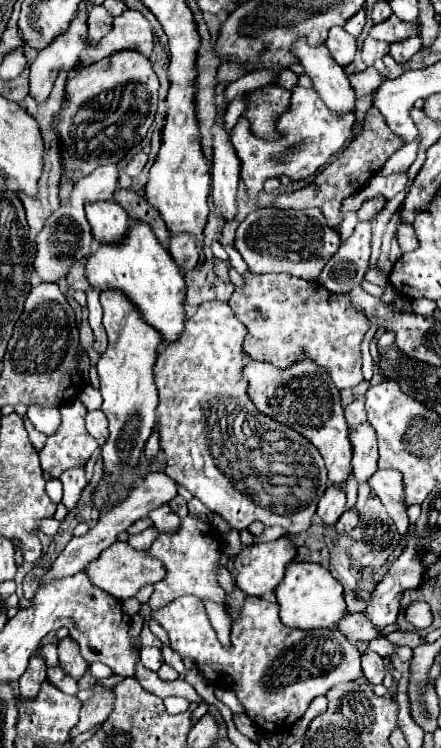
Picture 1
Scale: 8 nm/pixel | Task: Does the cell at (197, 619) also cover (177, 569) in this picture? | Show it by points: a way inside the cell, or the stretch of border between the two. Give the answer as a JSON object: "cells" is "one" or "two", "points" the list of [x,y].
{"cells":"two","points":[[153,610],[165,607],[174,599],[184,595],[195,595],[202,600]]}

